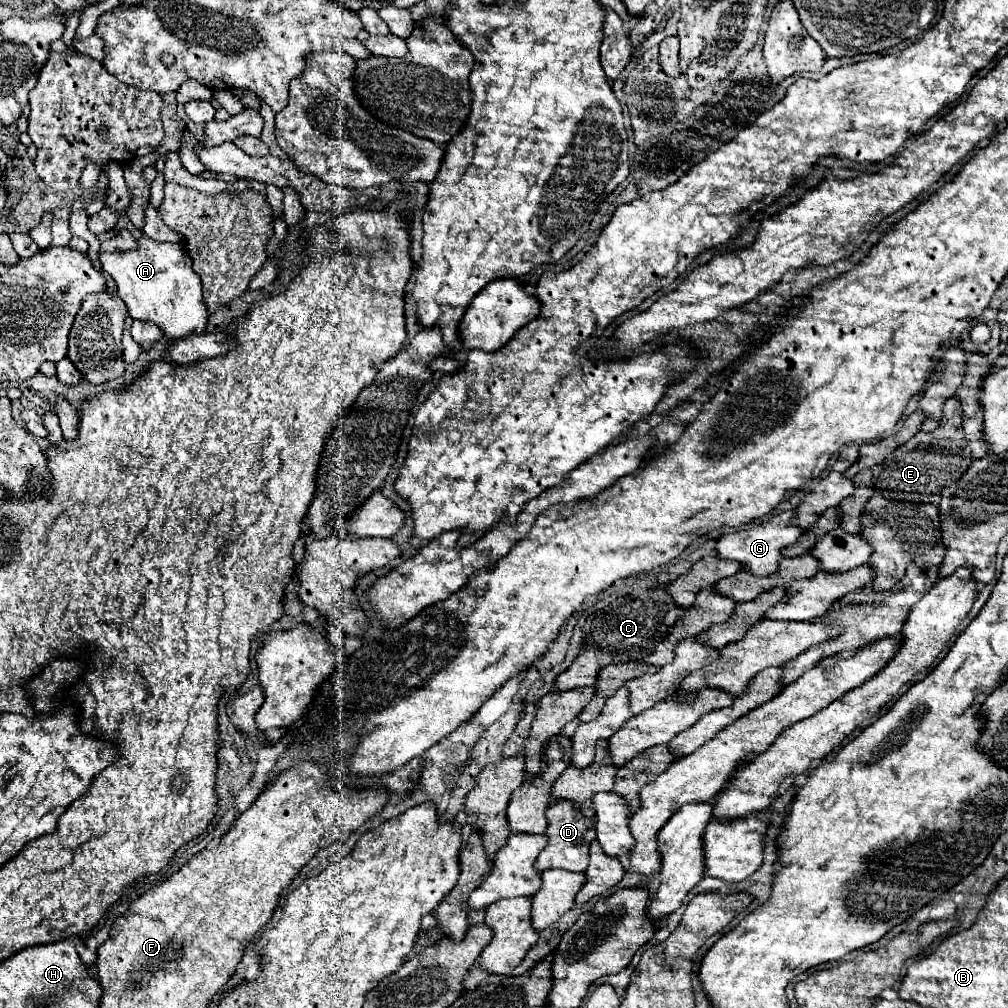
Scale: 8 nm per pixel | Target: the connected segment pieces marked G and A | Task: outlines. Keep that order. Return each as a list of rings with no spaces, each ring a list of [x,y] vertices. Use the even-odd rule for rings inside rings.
[[[780,512],[776,516],[772,516],[770,520],[762,522],[762,524],[756,524],[748,530],[738,530],[738,532],[730,532],[730,534],[722,534],[718,540],[716,540],[716,552],[718,552],[718,558],[722,560],[734,560],[734,562],[740,562],[744,566],[746,572],[754,574],[754,576],[764,576],[764,574],[772,574],[776,572],[776,566],[778,566],[778,560],[782,558],[780,556],[780,550],[784,546],[790,546],[798,540],[798,536],[802,534],[802,528],[798,526],[792,526],[790,524],[790,518],[794,516],[794,512]]]
[[[142,236],[136,250],[100,254],[100,262],[114,278],[118,294],[126,302],[132,318],[158,324],[170,340],[206,330],[208,310],[202,300],[202,284],[192,270],[192,260],[178,242],[158,242]]]

